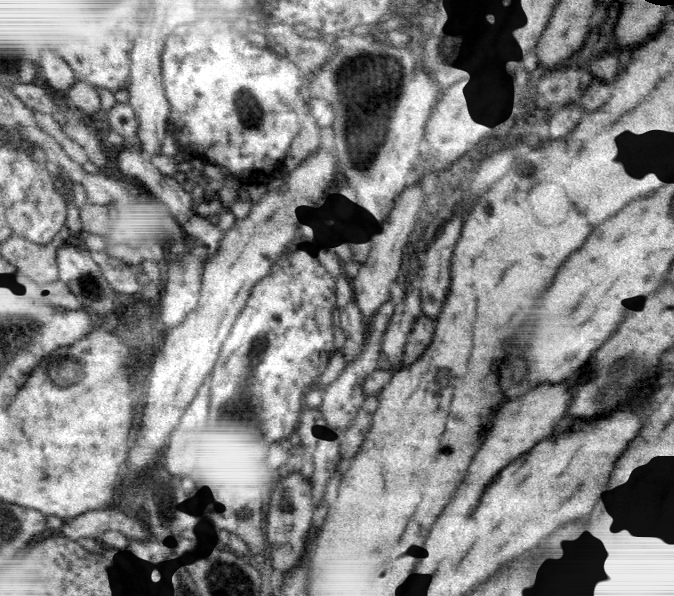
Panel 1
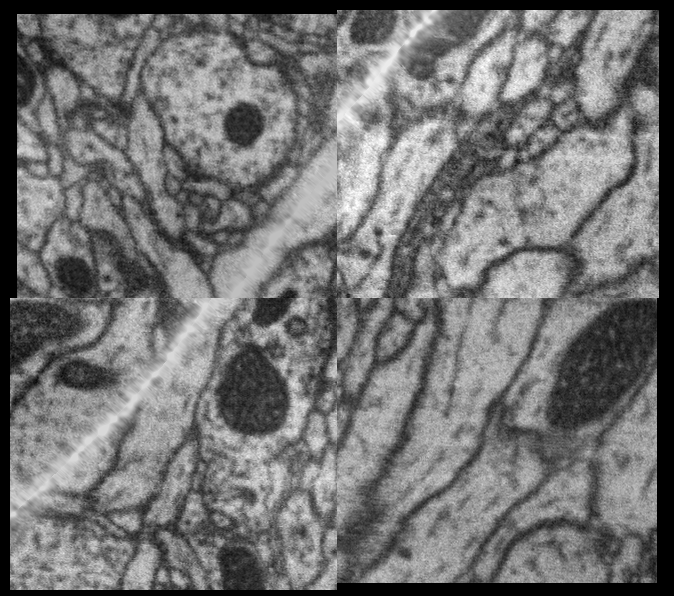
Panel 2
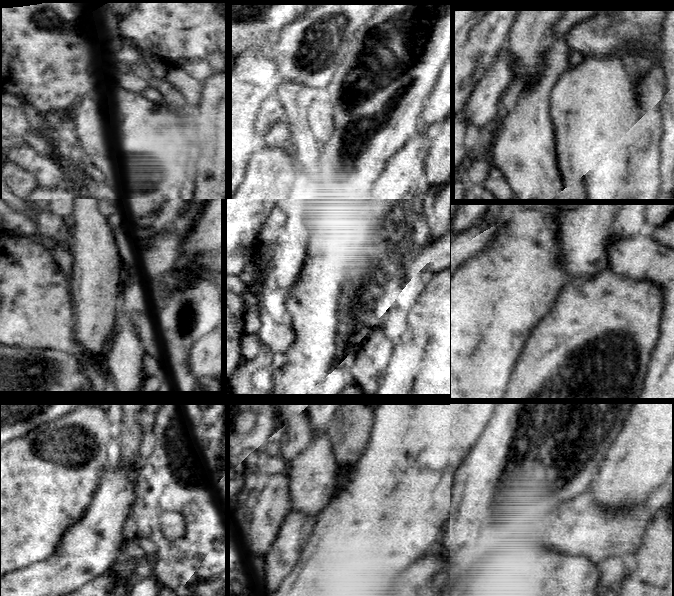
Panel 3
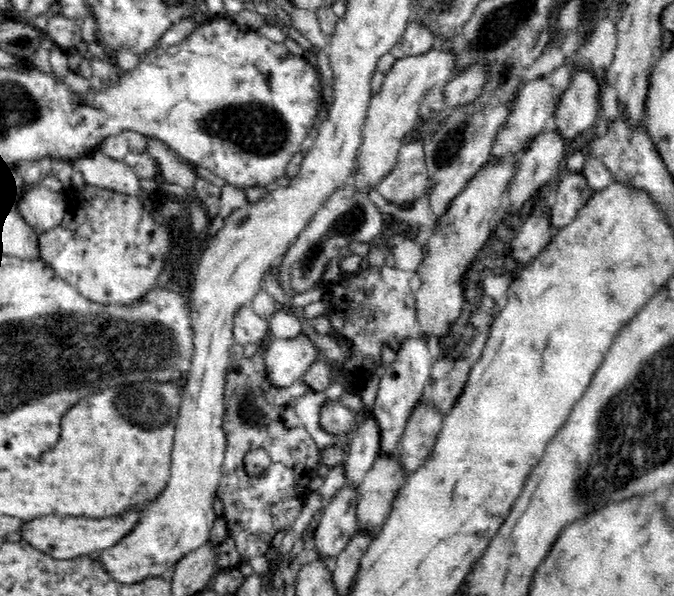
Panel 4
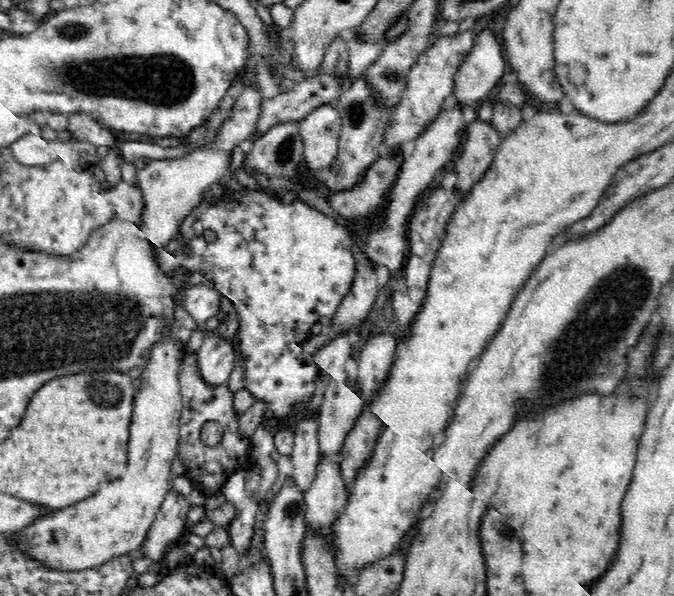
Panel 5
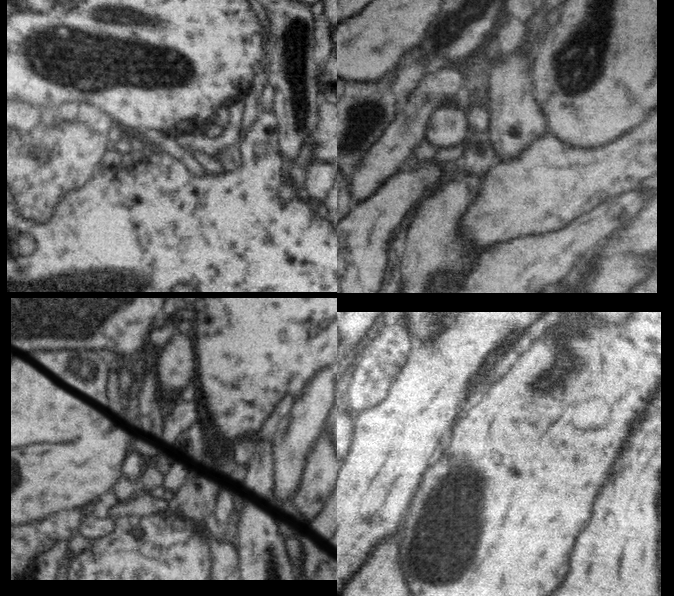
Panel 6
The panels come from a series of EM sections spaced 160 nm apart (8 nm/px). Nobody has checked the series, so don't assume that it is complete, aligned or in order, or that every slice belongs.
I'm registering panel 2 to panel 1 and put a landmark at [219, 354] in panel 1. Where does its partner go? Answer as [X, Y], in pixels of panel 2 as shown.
[234, 341]

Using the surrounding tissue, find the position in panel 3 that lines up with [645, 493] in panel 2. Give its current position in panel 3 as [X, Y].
[625, 542]

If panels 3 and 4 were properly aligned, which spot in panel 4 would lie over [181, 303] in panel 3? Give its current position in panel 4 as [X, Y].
[306, 277]

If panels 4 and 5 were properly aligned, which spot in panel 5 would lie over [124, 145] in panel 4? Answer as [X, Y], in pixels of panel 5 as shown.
[49, 110]

